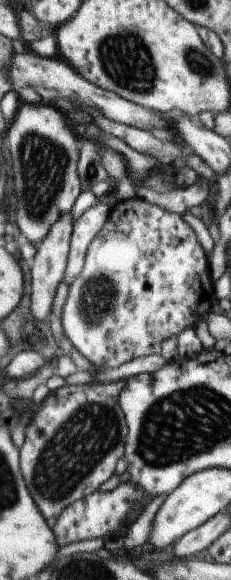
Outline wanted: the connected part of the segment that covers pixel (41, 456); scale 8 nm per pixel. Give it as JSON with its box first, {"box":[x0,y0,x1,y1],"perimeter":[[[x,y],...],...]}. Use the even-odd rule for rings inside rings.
{"box":[20,381,127,518],"perimeter":[[[117,381],[111,383],[100,383],[94,382],[80,382],[76,384],[64,384],[60,388],[49,393],[39,404],[38,409],[34,410],[32,418],[28,421],[25,426],[24,433],[24,444],[20,446],[20,472],[22,472],[22,478],[24,478],[24,484],[28,488],[28,494],[32,496],[34,504],[38,506],[38,510],[42,512],[44,518],[58,517],[58,514],[70,506],[73,502],[78,499],[85,497],[86,495],[92,494],[97,490],[100,484],[104,484],[110,476],[114,474],[114,469],[116,468],[116,462],[119,458],[123,458],[124,455],[124,445],[125,438],[127,437],[127,426],[125,423],[125,418],[121,408],[119,407],[119,392],[121,391],[121,382]]]}

